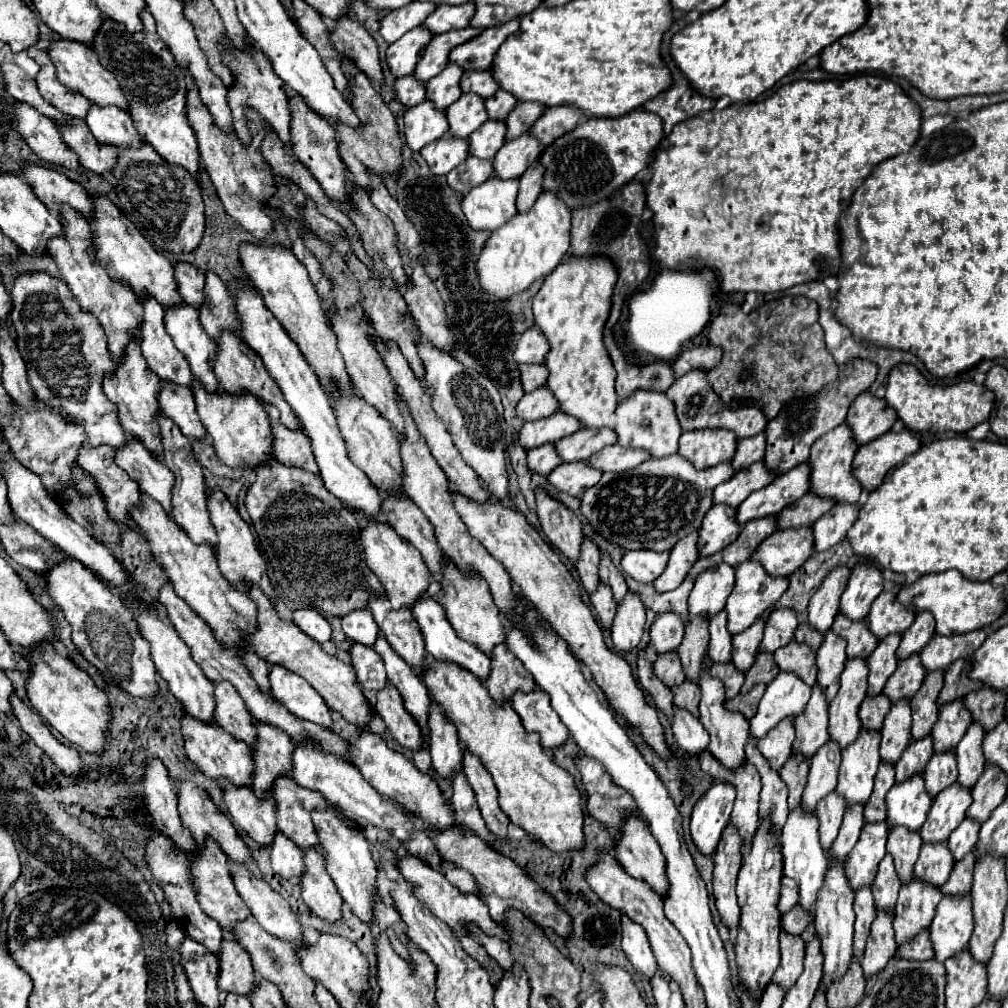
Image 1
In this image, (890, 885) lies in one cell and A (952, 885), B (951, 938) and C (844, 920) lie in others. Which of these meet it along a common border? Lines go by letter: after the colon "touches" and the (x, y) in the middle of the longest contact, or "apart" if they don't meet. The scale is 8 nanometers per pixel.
A: apart
B: apart
C: apart

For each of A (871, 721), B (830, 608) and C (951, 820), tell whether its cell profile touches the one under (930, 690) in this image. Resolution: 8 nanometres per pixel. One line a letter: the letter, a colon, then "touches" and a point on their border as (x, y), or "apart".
A: apart
B: apart
C: apart

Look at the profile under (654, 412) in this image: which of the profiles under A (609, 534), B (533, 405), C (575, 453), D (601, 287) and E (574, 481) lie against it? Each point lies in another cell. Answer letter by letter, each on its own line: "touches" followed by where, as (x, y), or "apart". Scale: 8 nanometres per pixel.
A: touches (664, 456)
B: apart
C: touches (616, 435)
D: touches (614, 416)
E: apart

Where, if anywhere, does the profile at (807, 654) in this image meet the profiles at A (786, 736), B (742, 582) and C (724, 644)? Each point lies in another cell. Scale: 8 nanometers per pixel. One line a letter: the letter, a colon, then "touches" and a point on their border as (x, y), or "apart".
A: apart
B: apart
C: apart

